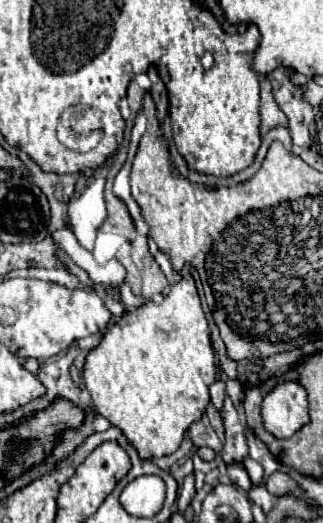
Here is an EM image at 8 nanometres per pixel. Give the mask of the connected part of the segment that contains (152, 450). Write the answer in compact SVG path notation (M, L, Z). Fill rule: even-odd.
M184 276L180 282L176 282L170 290L168 296L164 296L164 300L160 304L156 302L148 302L144 306L140 306L138 310L134 312L126 312L102 338L102 342L98 344L98 348L94 348L88 358L86 358L86 364L84 364L84 382L86 382L86 388L92 396L92 402L98 410L98 414L102 414L104 418L110 420L112 426L120 428L124 432L124 436L132 442L132 446L138 450L140 458L160 458L160 456L166 456L166 454L172 454L178 450L186 430L190 428L192 422L200 420L204 410L206 410L206 404L210 402L210 394L208 394L208 386L214 382L214 376L216 376L216 356L214 356L214 350L212 350L212 344L210 344L210 332L208 332L208 322L206 322L206 316L202 312L202 306L200 306L200 298L198 298L198 292L196 292L196 284L192 280L192 276Z

